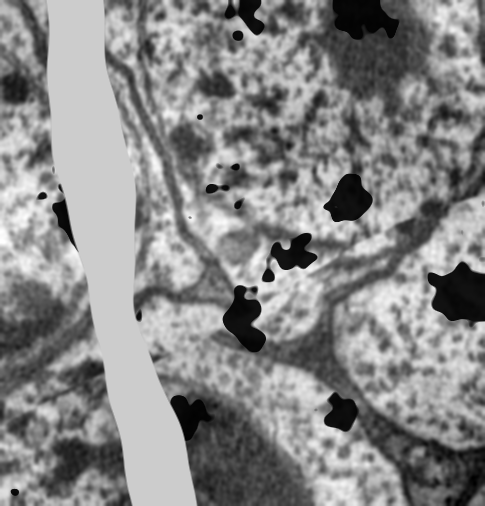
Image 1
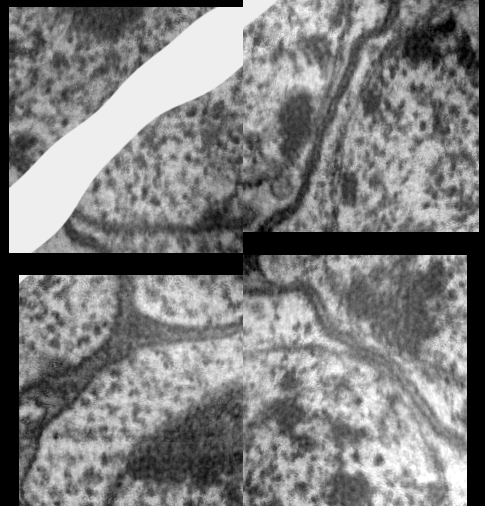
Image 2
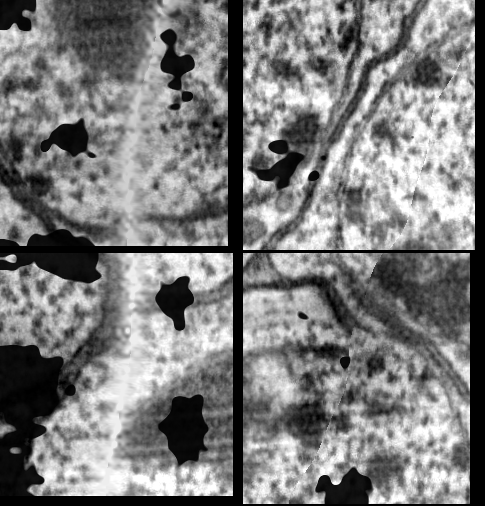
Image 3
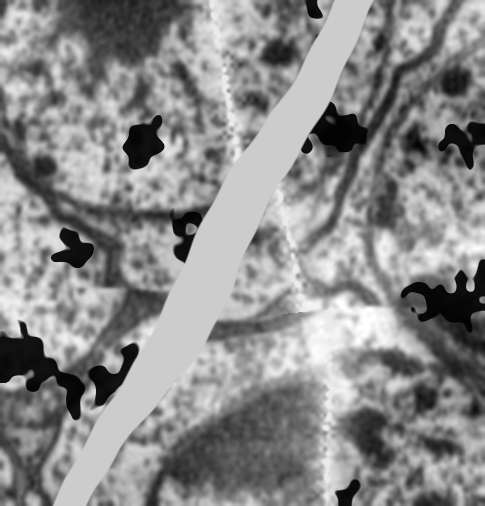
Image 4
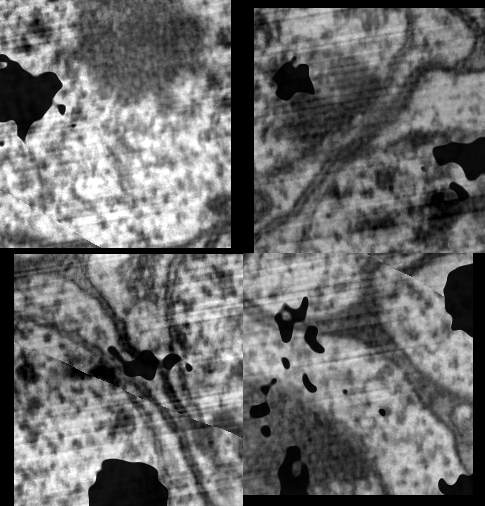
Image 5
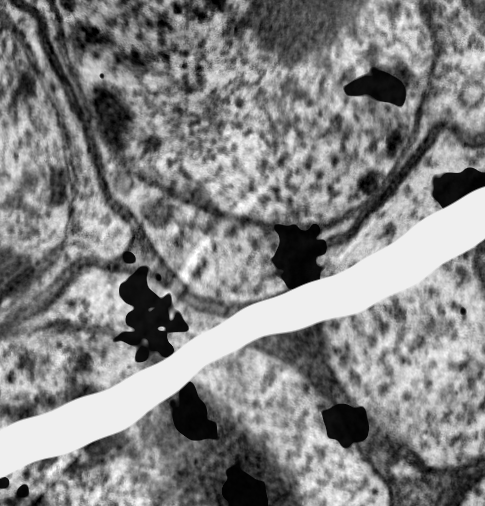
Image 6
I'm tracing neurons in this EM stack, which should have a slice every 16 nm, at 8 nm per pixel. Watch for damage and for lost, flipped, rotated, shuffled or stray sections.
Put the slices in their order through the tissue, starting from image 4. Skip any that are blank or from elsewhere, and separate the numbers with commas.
4, 1, 5, 3, 6, 2

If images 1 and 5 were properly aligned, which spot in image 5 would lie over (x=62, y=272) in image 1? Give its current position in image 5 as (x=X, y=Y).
(x=379, y=44)

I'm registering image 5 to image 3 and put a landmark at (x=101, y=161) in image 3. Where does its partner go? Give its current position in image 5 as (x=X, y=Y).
(x=157, y=182)

